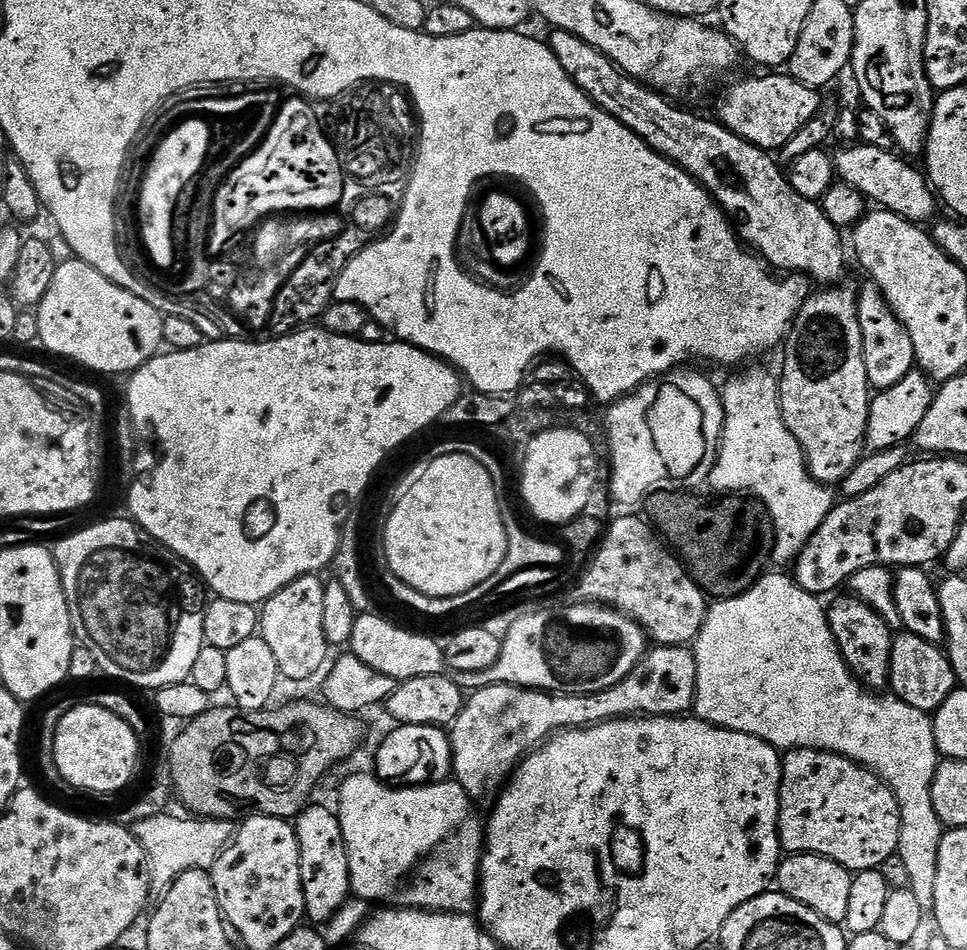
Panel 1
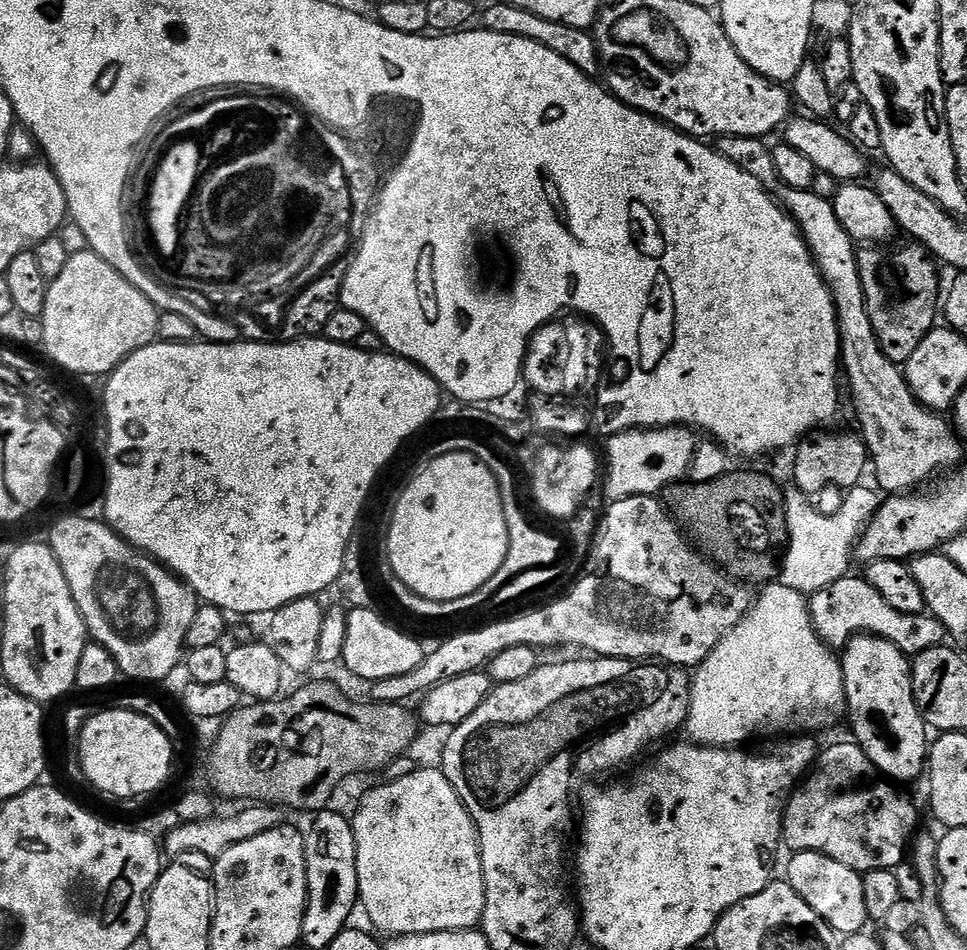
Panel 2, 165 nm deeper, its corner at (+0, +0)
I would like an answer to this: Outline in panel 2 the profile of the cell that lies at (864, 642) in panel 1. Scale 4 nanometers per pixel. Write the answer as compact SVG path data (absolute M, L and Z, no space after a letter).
M867 634L853 635L842 650L840 665L844 675L844 702L846 705L846 720L852 723L855 743L870 758L881 777L901 785L908 784L925 775L928 749L930 747L930 729L925 724L918 706L914 702L912 689L912 660L894 642L881 636Z

